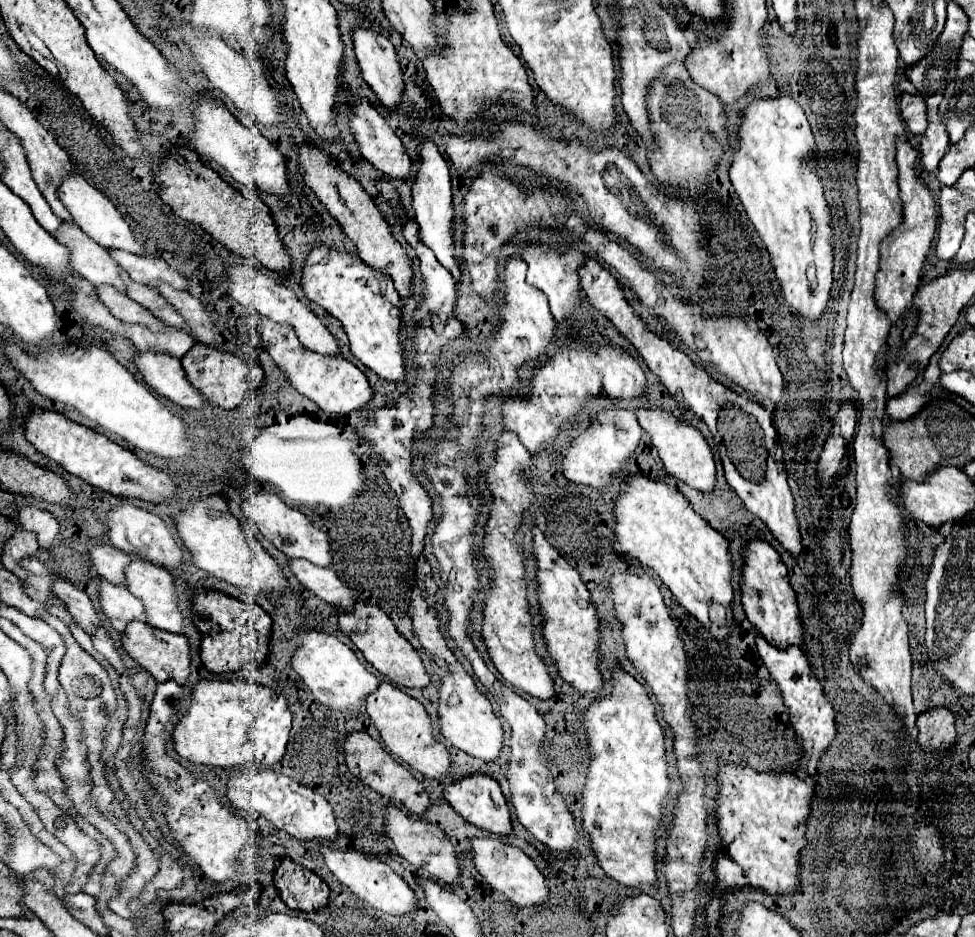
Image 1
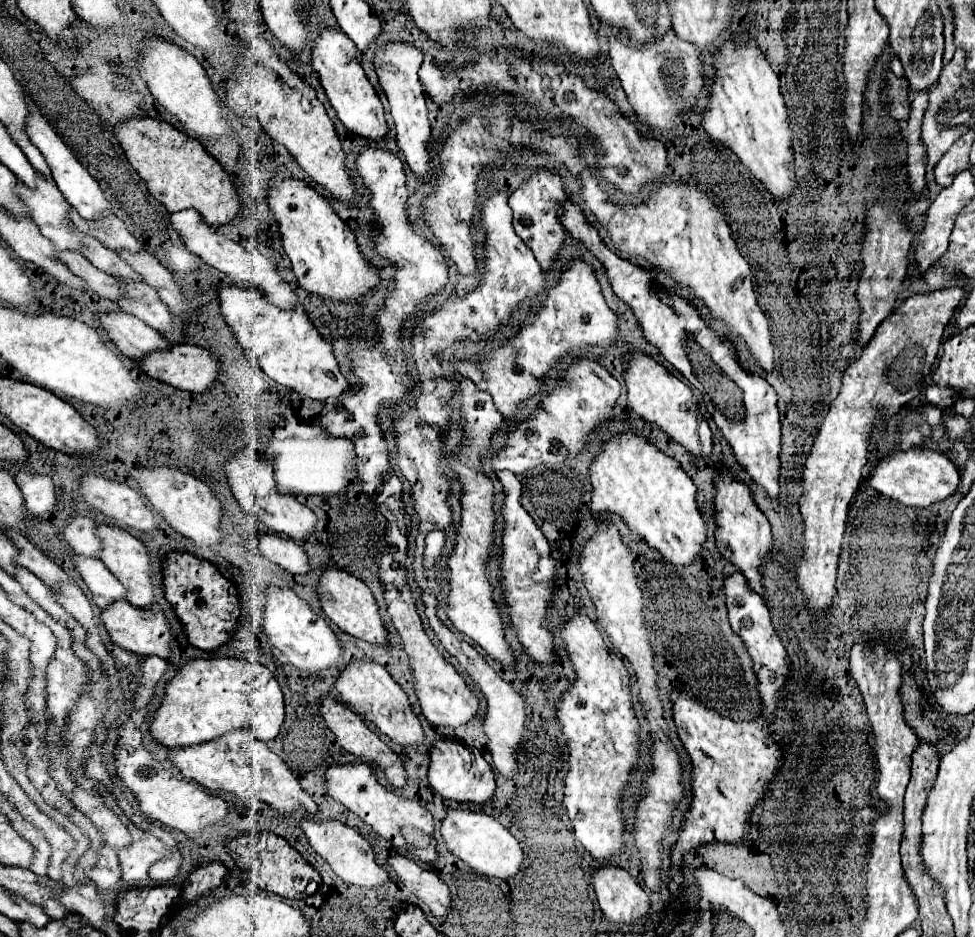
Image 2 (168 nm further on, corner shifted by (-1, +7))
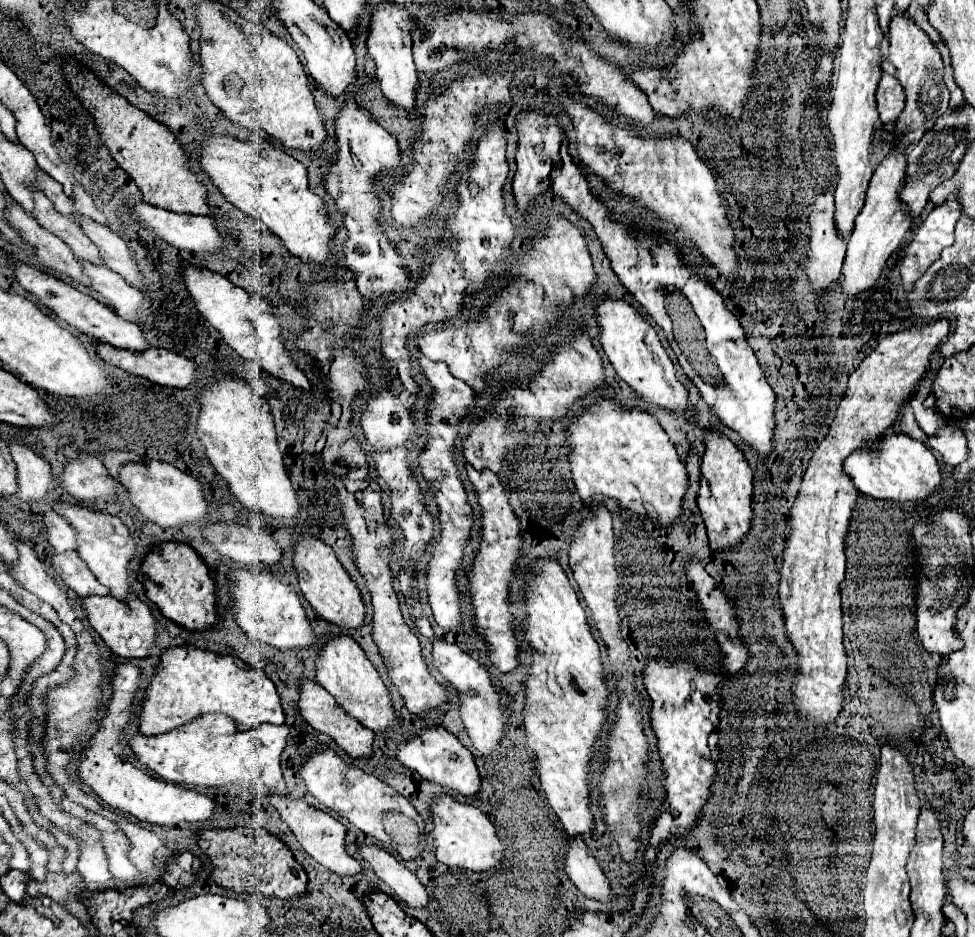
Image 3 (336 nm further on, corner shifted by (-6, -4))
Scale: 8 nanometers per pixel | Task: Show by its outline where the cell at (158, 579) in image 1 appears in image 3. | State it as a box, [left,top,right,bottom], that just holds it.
[53,502,137,600]

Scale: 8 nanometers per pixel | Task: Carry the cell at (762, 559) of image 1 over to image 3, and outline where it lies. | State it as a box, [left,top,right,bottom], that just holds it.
[697,432,753,552]

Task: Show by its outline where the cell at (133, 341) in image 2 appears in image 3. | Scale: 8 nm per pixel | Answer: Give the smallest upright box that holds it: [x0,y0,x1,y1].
[15,264,149,352]

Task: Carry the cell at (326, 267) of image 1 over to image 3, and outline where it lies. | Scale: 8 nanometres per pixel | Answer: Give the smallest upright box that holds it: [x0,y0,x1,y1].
[201,136,337,266]

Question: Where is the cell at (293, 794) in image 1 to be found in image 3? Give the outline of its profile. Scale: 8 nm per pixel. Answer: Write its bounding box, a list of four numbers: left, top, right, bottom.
[131,714,289,794]

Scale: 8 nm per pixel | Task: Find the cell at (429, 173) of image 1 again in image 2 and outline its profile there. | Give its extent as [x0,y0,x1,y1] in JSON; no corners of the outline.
[372,41,432,177]

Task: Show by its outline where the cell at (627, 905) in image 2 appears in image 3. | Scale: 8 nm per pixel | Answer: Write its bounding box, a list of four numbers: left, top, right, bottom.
[565,838,615,904]

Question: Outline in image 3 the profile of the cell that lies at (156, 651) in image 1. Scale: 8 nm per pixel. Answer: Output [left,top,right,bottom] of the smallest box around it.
[81,596,157,658]

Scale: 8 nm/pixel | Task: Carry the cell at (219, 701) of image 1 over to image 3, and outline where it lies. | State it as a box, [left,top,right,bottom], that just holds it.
[139,646,285,736]

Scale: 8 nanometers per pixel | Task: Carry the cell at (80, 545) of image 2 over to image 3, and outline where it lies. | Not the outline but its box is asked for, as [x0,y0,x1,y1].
[43,510,77,552]

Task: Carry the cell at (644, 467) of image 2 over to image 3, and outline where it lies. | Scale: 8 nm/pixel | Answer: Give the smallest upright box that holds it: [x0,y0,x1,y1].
[567,402,689,530]

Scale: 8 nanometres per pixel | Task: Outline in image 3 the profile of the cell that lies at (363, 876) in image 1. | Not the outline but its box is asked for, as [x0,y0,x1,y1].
[269,794,361,878]

